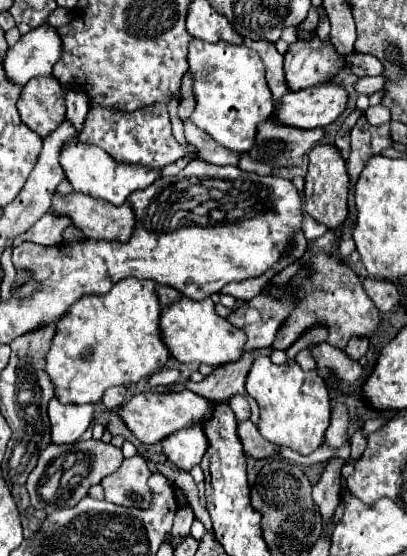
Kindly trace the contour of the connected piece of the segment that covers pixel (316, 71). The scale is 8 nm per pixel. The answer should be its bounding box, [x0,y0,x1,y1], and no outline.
[285,35,345,91]

